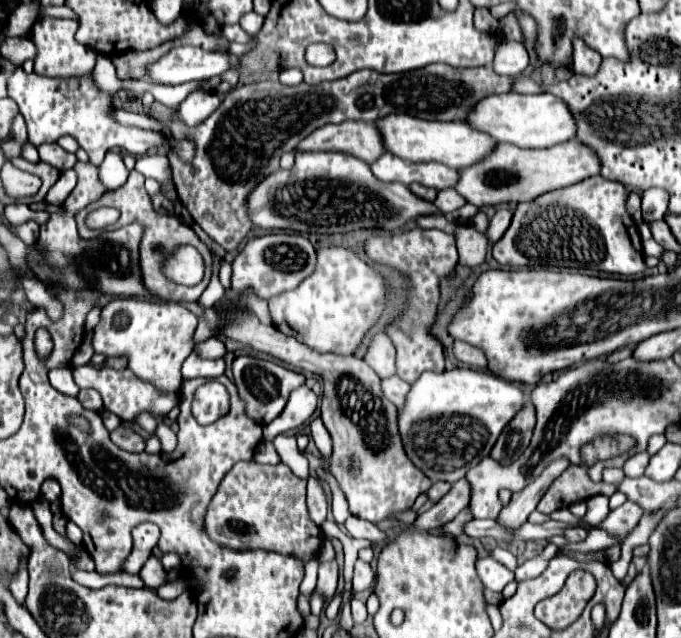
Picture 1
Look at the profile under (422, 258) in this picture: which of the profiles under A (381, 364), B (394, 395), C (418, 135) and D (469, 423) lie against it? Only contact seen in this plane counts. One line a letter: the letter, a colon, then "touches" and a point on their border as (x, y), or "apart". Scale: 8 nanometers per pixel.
A: touches (395, 351)
B: touches (403, 379)
C: apart
D: touches (428, 371)

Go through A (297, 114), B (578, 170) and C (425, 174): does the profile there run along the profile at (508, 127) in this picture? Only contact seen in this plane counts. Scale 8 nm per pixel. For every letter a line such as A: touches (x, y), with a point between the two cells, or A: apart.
A: touches (483, 99)
B: touches (536, 148)
C: apart

